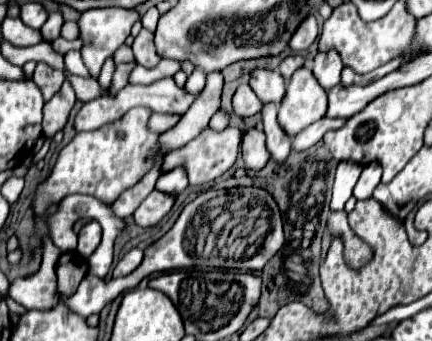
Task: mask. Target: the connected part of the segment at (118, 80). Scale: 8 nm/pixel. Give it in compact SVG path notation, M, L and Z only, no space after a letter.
M117 64L115 76L113 76L113 82L111 82L111 94L115 94L117 90L121 90L121 88L127 84L129 72L131 72L133 68L135 68L135 64Z

